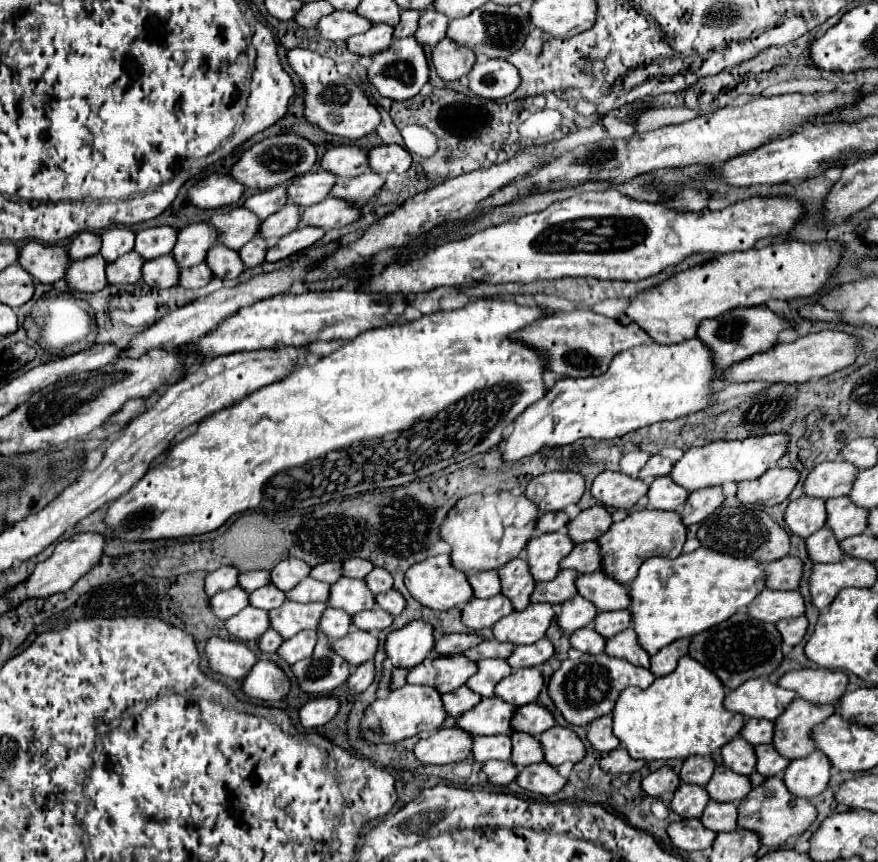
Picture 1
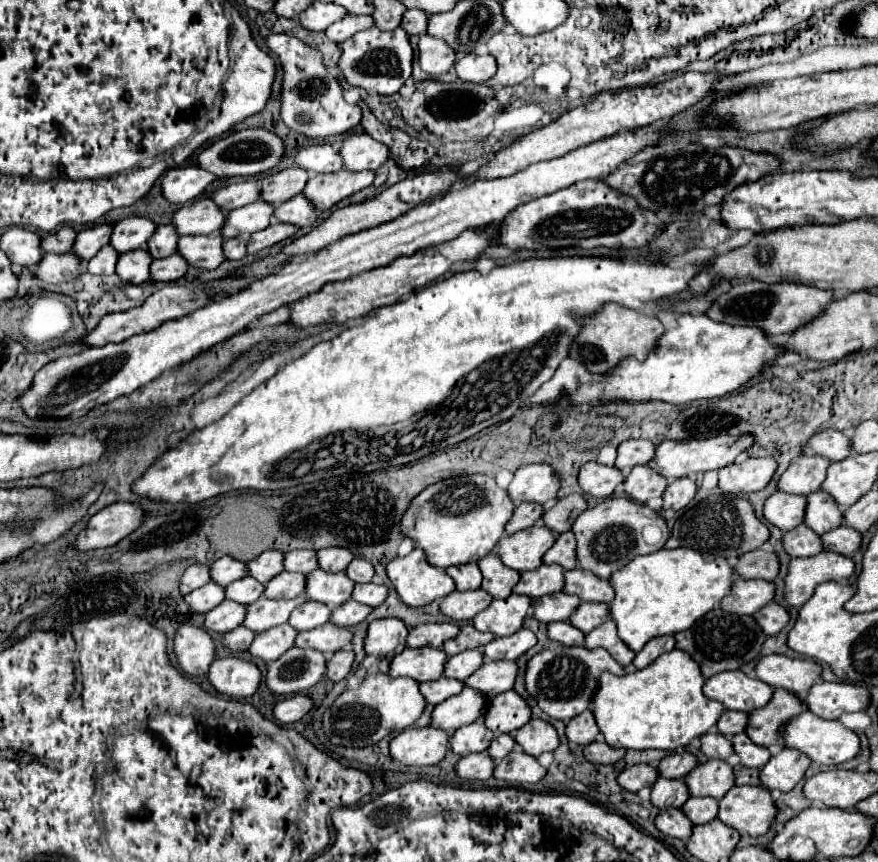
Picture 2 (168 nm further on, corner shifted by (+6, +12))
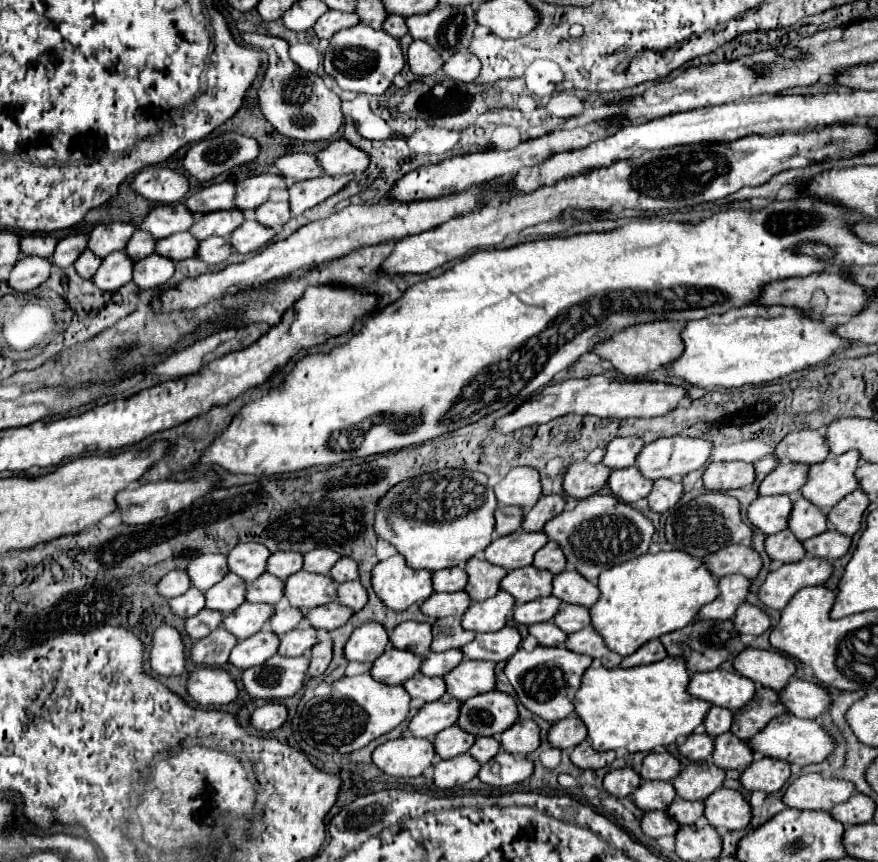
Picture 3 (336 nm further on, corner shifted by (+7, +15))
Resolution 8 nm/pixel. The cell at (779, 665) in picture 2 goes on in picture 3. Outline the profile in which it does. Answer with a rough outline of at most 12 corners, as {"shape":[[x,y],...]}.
{"shape":[[746,648],[738,674],[782,692],[796,672],[774,650]]}

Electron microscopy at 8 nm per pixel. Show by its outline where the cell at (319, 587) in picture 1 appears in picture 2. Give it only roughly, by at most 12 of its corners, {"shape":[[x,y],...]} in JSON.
{"shape":[[283,571],[265,585],[267,599],[293,599],[305,575]]}

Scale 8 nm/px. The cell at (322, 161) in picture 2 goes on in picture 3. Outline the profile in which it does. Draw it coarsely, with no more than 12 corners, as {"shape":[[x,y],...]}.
{"shape":[[284,154],[274,166],[288,180],[324,174],[314,154]]}

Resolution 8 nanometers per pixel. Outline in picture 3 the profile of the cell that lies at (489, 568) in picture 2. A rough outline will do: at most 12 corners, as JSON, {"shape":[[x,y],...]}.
{"shape":[[474,556],[466,592],[474,602],[498,594],[504,568]]}

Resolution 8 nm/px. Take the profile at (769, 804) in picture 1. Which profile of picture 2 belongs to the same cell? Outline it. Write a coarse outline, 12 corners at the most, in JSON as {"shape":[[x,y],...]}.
{"shape":[[735,785],[719,801],[717,819],[759,837],[777,807],[769,791]]}

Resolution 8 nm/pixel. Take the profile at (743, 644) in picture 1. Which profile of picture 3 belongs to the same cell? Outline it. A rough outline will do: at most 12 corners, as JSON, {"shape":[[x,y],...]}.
{"shape":[[700,620],[664,634],[690,674],[716,670],[746,648],[732,620]]}

